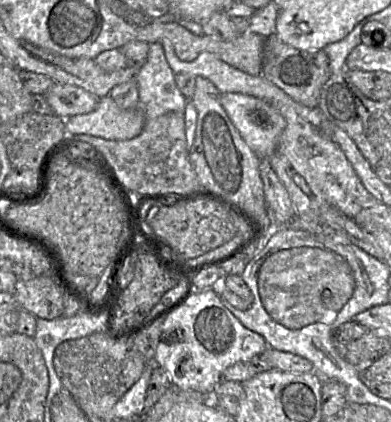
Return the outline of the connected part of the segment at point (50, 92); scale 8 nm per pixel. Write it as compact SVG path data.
M59 83L51 86L44 95L54 114L61 118L89 113L96 108L99 99L82 87Z

